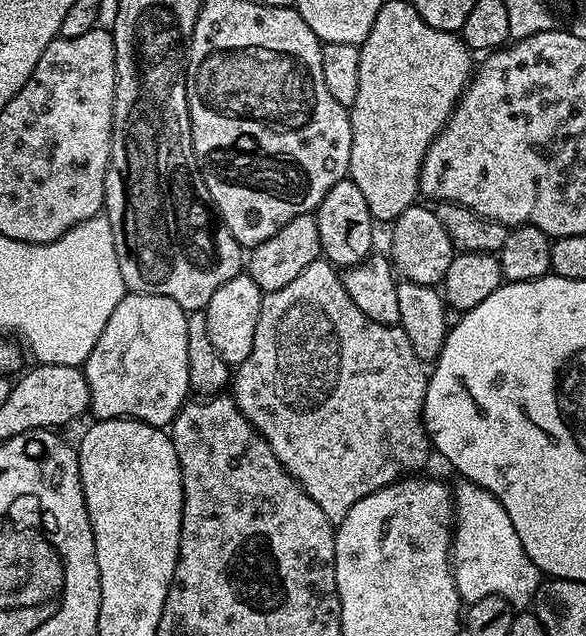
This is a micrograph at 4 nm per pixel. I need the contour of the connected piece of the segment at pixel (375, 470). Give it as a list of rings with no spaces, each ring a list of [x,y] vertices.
[[[322,257],[311,261],[311,265],[307,265],[307,269],[303,269],[303,273],[299,273],[299,277],[295,277],[295,281],[290,281],[288,285],[283,285],[283,289],[275,289],[274,291],[264,292],[261,296],[261,308],[259,309],[259,325],[255,325],[255,345],[251,345],[251,353],[247,353],[247,361],[236,364],[235,374],[231,379],[231,394],[233,400],[239,405],[241,412],[247,417],[247,421],[251,421],[251,425],[261,436],[267,441],[267,445],[271,445],[271,453],[283,465],[283,469],[287,469],[287,473],[295,480],[295,482],[305,490],[307,497],[311,497],[311,501],[315,501],[315,505],[319,505],[319,509],[323,509],[323,513],[327,513],[327,517],[334,525],[343,521],[343,517],[347,517],[347,513],[351,513],[351,505],[355,505],[355,501],[363,501],[363,497],[367,497],[371,493],[375,493],[379,489],[383,489],[388,483],[396,483],[402,477],[412,476],[431,456],[431,444],[429,435],[425,431],[425,420],[423,412],[425,410],[425,394],[427,393],[427,371],[423,368],[423,360],[415,353],[415,349],[411,349],[411,341],[407,341],[407,333],[400,325],[383,325],[371,321],[371,317],[367,317],[367,313],[363,313],[363,309],[359,309],[355,305],[355,301],[351,301],[351,297],[347,297],[347,289],[343,289],[343,281],[341,280],[338,268],[334,267],[328,259]]]

